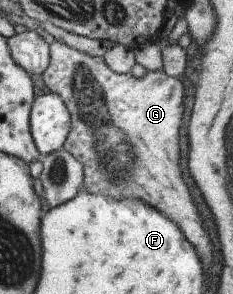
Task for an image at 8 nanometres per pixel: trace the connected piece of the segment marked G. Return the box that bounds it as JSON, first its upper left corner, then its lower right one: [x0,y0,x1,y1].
[41,40,212,276]

